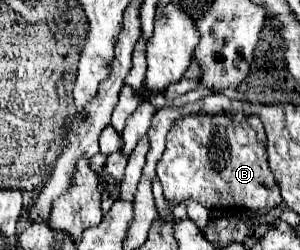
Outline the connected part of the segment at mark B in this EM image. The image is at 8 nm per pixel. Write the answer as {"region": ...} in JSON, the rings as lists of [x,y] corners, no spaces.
{"region":[[[186,116],[176,120],[156,172],[164,196],[174,204],[194,200],[208,210],[218,210],[276,208],[282,202],[276,178],[268,168],[266,148],[256,140],[256,132],[248,122],[238,124],[230,116]]]}

